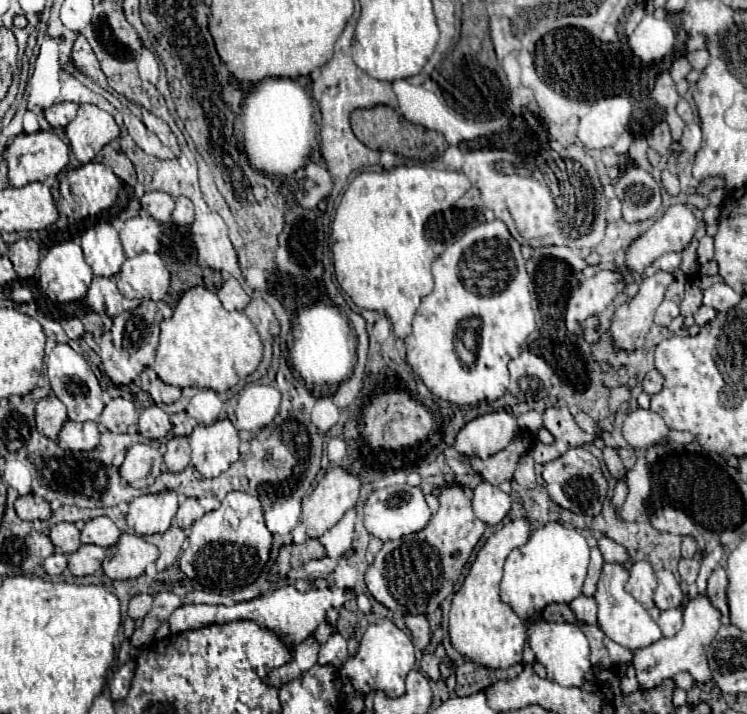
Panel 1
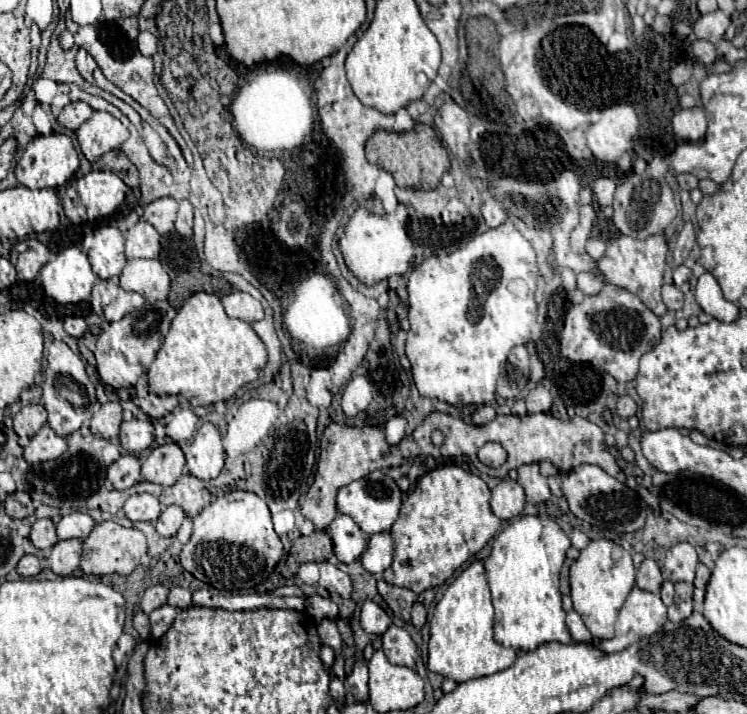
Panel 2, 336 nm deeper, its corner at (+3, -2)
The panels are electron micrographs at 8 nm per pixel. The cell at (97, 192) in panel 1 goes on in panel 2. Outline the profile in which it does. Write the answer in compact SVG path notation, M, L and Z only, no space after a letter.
M91 171L67 184L65 215L73 223L107 217L123 203L125 191L127 185L113 171Z

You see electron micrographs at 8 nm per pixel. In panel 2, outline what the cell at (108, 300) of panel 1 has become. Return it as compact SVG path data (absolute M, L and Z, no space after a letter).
M120 274L111 279L99 277L89 297L92 311L107 321L119 321L123 315L139 309L145 303L139 293L127 293L119 287Z

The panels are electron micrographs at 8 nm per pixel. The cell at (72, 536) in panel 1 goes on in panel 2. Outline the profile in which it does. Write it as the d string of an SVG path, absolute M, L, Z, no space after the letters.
M37 519L31 527L29 539L37 549L51 549L59 541L57 531L55 531L55 523L51 519Z

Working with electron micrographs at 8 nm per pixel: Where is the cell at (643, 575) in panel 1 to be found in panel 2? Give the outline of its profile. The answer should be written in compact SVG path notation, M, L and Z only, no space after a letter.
M633 587L615 623L615 637L605 641L595 641L593 645L605 653L617 653L637 643L643 637L657 633L667 621L667 607L661 597L639 587Z

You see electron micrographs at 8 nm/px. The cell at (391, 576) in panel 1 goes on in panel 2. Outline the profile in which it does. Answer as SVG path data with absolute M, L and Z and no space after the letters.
M445 465L425 473L405 499L399 519L391 527L395 551L391 567L383 573L385 581L419 595L451 579L501 529L501 521L491 513L489 497L487 483L457 465Z

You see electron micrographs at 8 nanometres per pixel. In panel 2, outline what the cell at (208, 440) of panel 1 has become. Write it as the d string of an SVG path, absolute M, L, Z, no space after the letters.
M203 423L187 445L187 467L197 479L215 479L223 471L223 437L213 423Z

